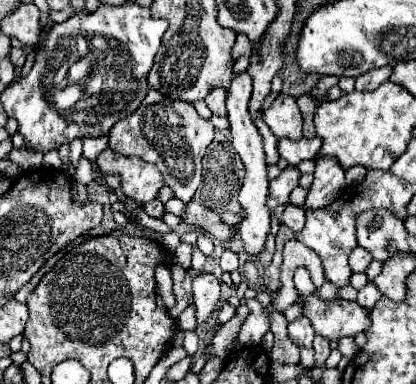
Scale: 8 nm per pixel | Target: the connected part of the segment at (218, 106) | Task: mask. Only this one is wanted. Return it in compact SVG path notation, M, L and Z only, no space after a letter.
M211 89L209 95L205 97L205 105L215 113L215 115L221 115L225 117L227 115L227 109L225 109L225 99L227 99L227 91L225 89Z

